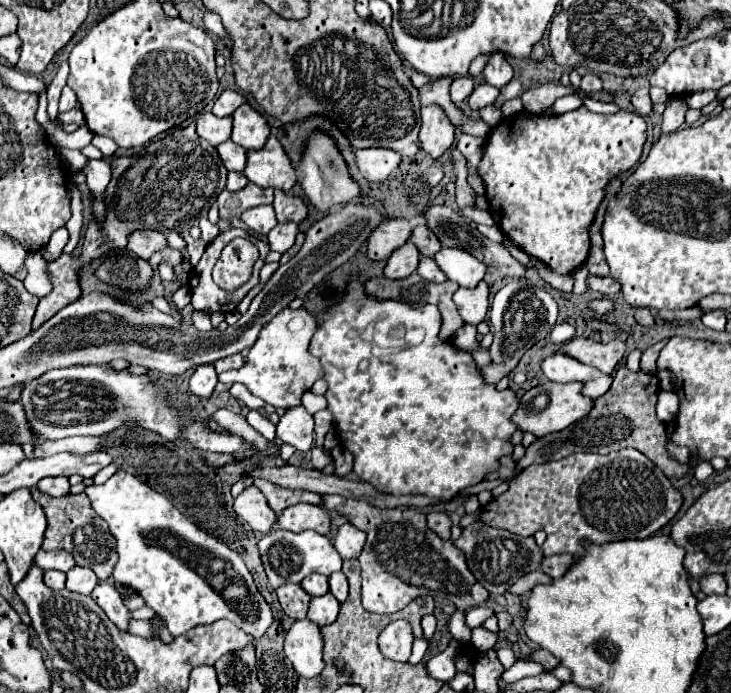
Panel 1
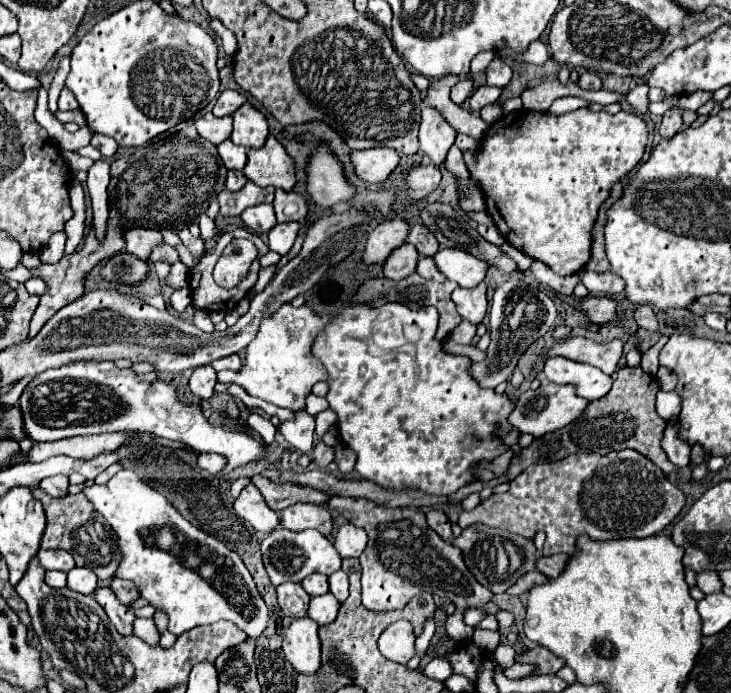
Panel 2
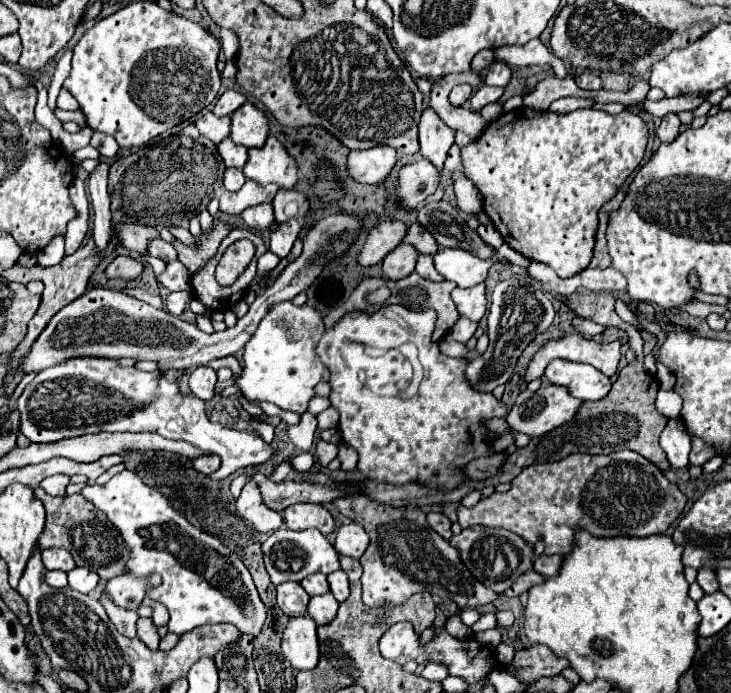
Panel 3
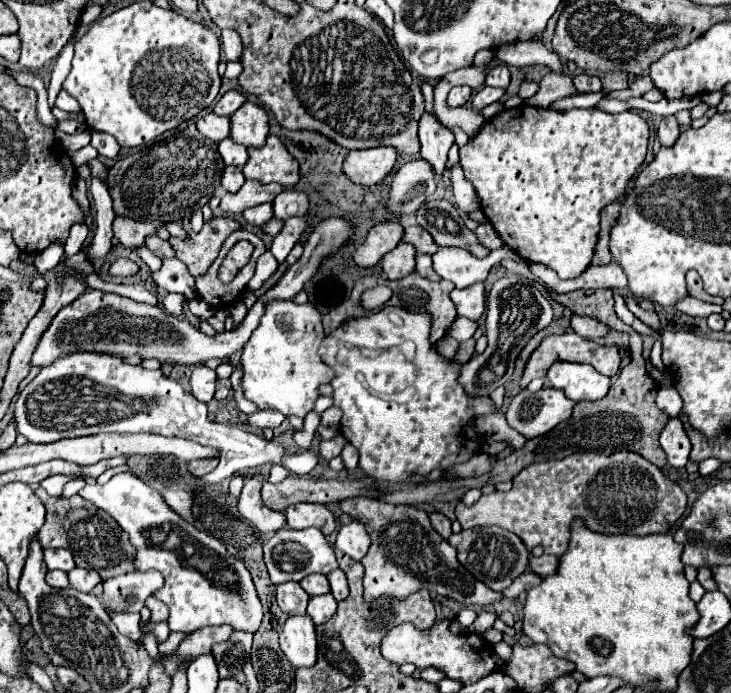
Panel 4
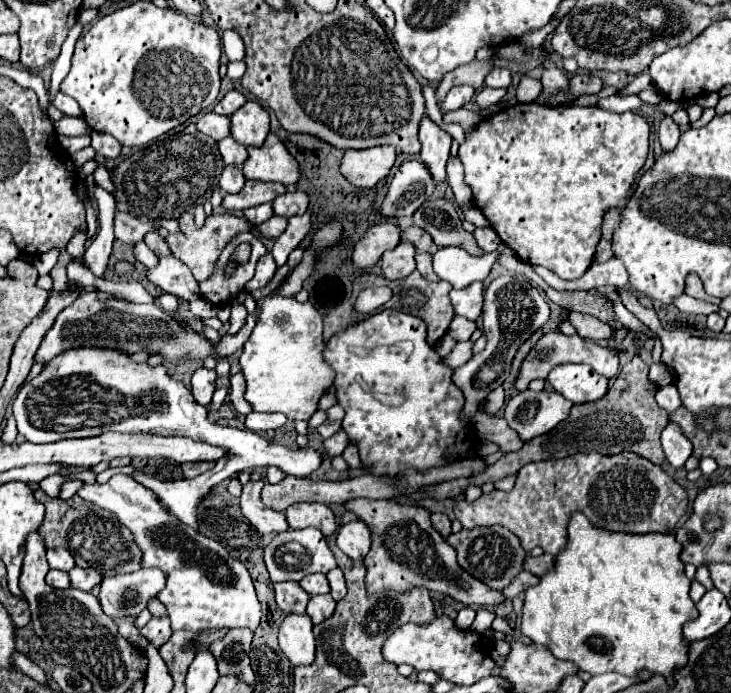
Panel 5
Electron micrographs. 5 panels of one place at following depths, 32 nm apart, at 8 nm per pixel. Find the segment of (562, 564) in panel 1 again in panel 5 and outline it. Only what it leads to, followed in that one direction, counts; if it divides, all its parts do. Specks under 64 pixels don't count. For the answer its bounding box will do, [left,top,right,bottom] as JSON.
[524,554,554,576]

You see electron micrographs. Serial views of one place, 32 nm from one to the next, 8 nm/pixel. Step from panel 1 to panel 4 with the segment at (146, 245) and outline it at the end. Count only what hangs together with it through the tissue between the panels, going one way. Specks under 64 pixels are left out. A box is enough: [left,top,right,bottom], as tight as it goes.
[114,216,156,248]

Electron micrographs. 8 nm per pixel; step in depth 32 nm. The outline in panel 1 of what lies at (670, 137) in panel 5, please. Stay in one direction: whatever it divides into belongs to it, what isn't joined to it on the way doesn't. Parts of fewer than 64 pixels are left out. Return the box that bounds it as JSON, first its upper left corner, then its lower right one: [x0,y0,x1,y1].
[662,98,688,134]

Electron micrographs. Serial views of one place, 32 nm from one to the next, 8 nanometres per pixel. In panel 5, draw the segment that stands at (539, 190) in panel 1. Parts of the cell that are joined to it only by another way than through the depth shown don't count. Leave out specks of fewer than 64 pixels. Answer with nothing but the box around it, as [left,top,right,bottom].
[458,104,650,280]

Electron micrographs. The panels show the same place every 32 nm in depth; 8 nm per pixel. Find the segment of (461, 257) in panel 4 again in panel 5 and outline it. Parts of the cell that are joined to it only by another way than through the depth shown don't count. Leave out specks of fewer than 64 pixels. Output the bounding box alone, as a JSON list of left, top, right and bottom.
[434,246,496,290]

